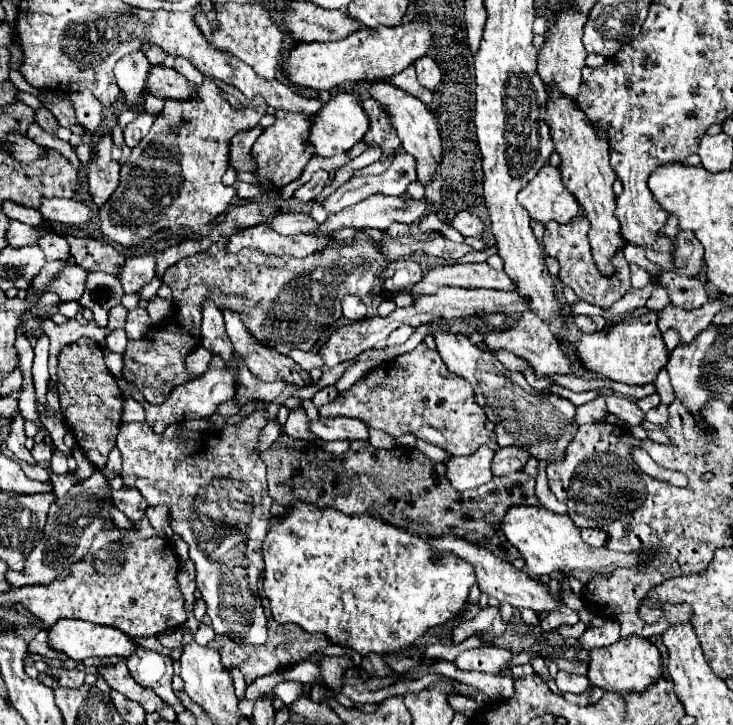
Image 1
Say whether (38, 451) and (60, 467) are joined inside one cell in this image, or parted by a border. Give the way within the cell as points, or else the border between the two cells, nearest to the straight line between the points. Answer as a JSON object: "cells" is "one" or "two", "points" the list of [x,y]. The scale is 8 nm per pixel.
{"cells":"two","points":[[44,441],[44,443],[48,443],[52,447],[52,457],[49,461],[48,466]]}

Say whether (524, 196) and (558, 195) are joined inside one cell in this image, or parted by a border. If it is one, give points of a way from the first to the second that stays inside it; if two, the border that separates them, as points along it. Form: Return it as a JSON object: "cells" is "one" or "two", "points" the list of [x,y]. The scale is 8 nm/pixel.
{"cells":"one","points":[[539,197]]}

